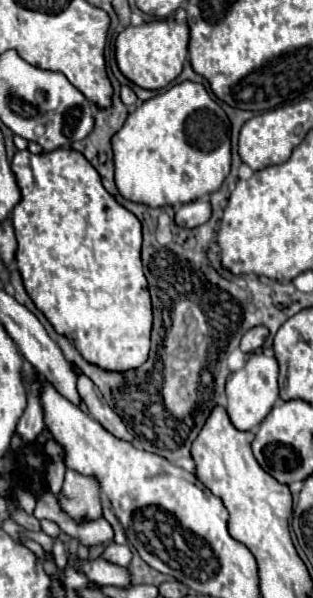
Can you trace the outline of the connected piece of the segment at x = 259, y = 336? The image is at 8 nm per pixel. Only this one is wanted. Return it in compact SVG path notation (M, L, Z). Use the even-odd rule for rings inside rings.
M253 327L251 331L247 331L245 335L243 335L243 339L241 339L241 351L243 353L253 353L255 349L259 349L259 347L263 347L263 343L265 343L265 337L269 335L269 331L267 331L267 327Z

